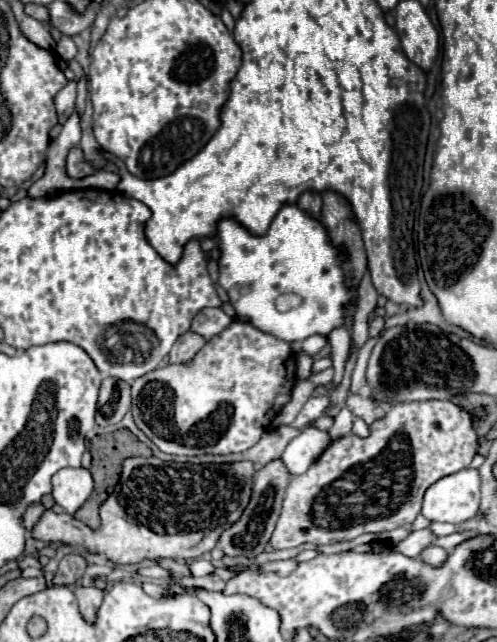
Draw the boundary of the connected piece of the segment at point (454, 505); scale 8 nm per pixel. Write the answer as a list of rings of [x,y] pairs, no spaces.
[[[472,468],[444,476],[426,490],[422,514],[432,522],[462,524],[478,514],[480,478]]]

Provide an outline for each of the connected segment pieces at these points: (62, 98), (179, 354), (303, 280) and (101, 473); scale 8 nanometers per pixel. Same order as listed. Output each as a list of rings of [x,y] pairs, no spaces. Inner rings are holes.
[[[68,82],[54,98],[60,124],[64,124],[66,118],[74,112],[74,100],[76,100],[76,82]]]
[[[188,330],[186,334],[182,334],[182,336],[176,340],[174,348],[170,350],[170,362],[172,362],[172,364],[182,364],[182,362],[192,360],[194,354],[196,354],[204,344],[206,344],[204,336]]]
[[[294,204],[282,206],[276,218],[270,224],[270,230],[264,236],[252,236],[234,220],[222,220],[218,224],[218,240],[220,240],[220,278],[218,284],[228,292],[234,310],[240,316],[250,318],[252,326],[262,332],[268,332],[286,342],[302,342],[312,334],[328,334],[332,328],[340,326],[344,320],[344,306],[354,298],[354,290],[346,288],[344,270],[338,260],[338,250],[328,242],[326,228],[306,212],[302,212]],[[286,292],[296,292],[304,298],[304,304],[290,312],[278,312],[274,308],[274,298]]]
[[[118,430],[114,434],[102,434],[90,440],[90,452],[92,452],[92,468],[90,474],[94,478],[94,492],[90,496],[90,500],[86,500],[86,504],[74,514],[78,520],[82,520],[84,524],[88,524],[90,528],[98,528],[100,526],[100,506],[102,502],[112,494],[116,482],[120,480],[120,472],[122,472],[122,460],[130,458],[130,456],[144,456],[148,452],[148,448],[144,448],[144,444],[136,442],[134,436],[128,430]]]

